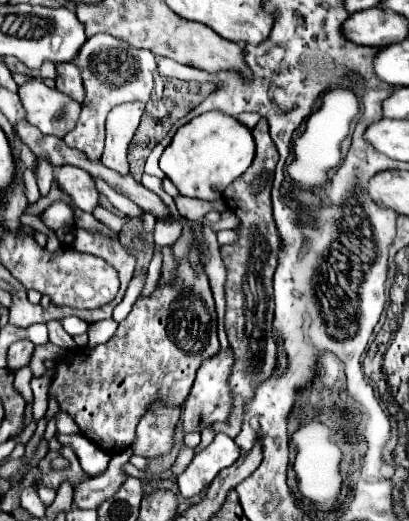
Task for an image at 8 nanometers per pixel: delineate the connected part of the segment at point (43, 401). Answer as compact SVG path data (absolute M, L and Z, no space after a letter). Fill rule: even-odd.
M52 369L44 377L34 377L32 379L32 391L34 391L34 405L32 405L32 417L38 423L46 409L48 409L48 387L52 381Z

